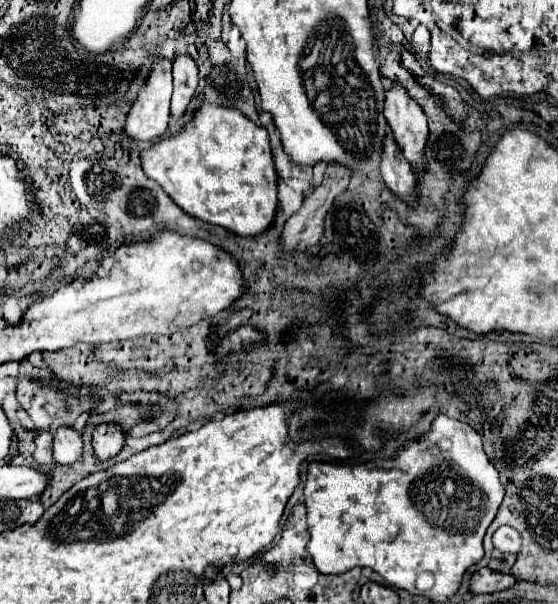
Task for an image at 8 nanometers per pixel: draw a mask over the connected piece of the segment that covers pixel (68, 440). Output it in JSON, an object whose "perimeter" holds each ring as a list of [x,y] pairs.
{"perimeter":[[[61,427],[55,433],[53,459],[57,465],[71,467],[73,463],[79,461],[81,451],[83,451],[83,443],[81,443],[81,435],[77,431],[73,431],[71,427]]]}

